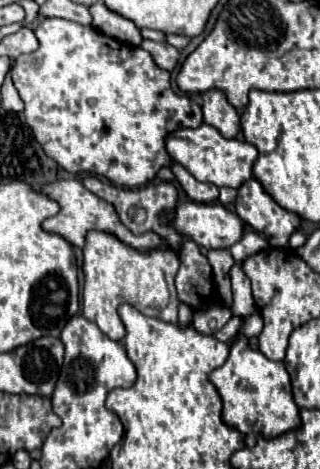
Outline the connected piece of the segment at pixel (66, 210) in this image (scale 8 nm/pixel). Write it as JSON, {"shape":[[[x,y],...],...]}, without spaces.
{"shape":[[[54,180],[50,184],[44,184],[40,188],[48,198],[56,200],[60,204],[60,212],[52,218],[46,218],[42,222],[42,228],[46,232],[52,232],[52,234],[58,234],[62,236],[64,240],[68,240],[72,246],[80,246],[84,244],[84,238],[86,238],[86,232],[88,230],[104,230],[104,232],[112,232],[114,236],[118,236],[122,242],[130,244],[132,248],[136,250],[150,250],[150,248],[160,248],[162,246],[162,240],[154,234],[154,232],[146,232],[142,236],[134,236],[120,220],[118,220],[118,214],[114,212],[114,206],[108,204],[106,200],[94,196],[90,190],[86,190],[78,180]]]}

